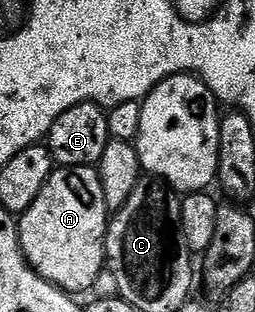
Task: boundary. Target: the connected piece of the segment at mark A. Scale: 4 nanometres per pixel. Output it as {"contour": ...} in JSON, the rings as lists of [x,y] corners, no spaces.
{"contour":[[[56,166],[45,181],[41,193],[37,193],[37,201],[33,201],[33,205],[29,205],[29,209],[18,216],[17,222],[23,256],[40,277],[68,293],[91,291],[95,278],[105,268],[105,240],[109,222],[105,193],[95,167]]]}

